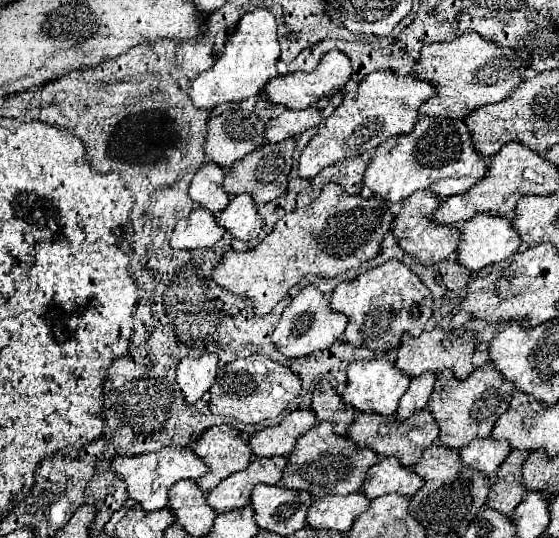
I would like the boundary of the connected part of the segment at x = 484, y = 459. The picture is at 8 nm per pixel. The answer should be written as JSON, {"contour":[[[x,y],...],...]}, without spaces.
{"contour":[[[487,438],[487,440],[475,440],[475,444],[471,444],[471,448],[463,448],[459,456],[465,466],[471,466],[471,470],[485,472],[487,478],[493,478],[501,462],[509,456],[509,452],[511,448],[507,446],[505,440]]]}

